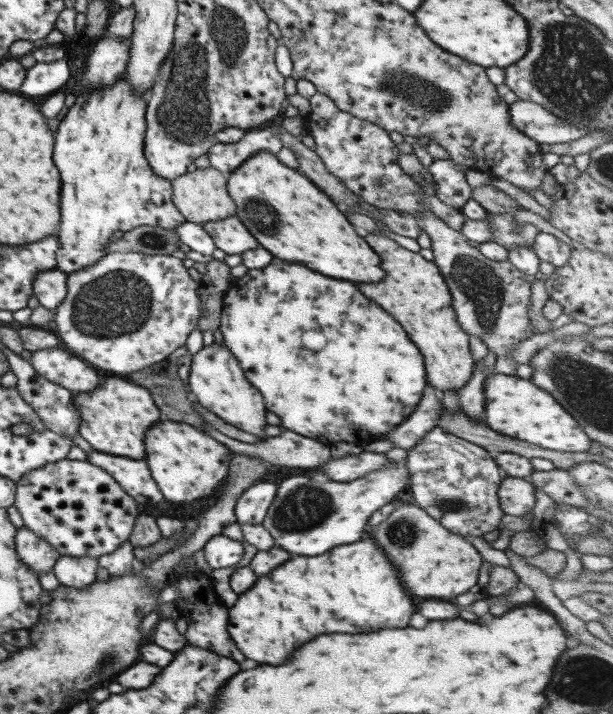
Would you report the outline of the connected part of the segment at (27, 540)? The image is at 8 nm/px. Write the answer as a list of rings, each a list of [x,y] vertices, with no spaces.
[[[19,527],[15,532],[14,547],[22,563],[25,563],[38,577],[52,570],[58,552],[40,536],[33,535],[28,528]]]

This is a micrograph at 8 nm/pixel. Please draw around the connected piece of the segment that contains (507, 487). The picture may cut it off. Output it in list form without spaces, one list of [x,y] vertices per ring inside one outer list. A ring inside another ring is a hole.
[[[505,477],[497,489],[499,508],[509,516],[523,516],[535,502],[535,488],[525,478]]]

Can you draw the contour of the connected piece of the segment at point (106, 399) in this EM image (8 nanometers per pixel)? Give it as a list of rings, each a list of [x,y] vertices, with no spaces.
[[[112,375],[102,380],[95,390],[73,393],[72,396],[72,405],[78,414],[77,433],[93,450],[133,460],[145,456],[141,444],[143,432],[163,417],[143,386]]]

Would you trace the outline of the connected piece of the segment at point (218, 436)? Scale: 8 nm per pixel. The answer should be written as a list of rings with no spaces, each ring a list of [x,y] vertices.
[[[203,424],[204,431],[209,437],[215,441],[223,444],[230,451],[237,454],[249,455],[252,457],[259,457],[263,460],[273,464],[275,466],[287,466],[287,468],[307,468],[309,472],[315,474],[319,470],[319,466],[325,464],[330,459],[330,450],[327,446],[311,440],[311,438],[303,438],[295,432],[289,432],[289,430],[282,430],[277,436],[267,437],[265,436],[262,441],[257,441],[253,444],[247,444],[239,442],[239,440],[233,440],[225,434],[221,434],[218,430],[215,430],[210,424]]]

